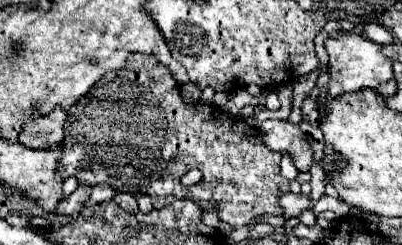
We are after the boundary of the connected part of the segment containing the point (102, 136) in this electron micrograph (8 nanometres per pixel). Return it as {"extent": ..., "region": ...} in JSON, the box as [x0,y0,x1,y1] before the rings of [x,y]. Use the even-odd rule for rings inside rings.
{"extent":[60,53,290,227],"region":[[[132,53],[120,73],[104,75],[76,105],[68,109],[64,123],[64,155],[60,159],[62,179],[74,175],[78,183],[108,183],[122,193],[148,193],[152,205],[162,209],[170,199],[194,199],[204,211],[220,205],[220,219],[232,227],[248,225],[256,215],[282,215],[278,197],[290,191],[290,181],[280,173],[280,153],[264,145],[260,133],[240,117],[230,117],[214,105],[184,105],[178,83],[166,65],[156,57]],[[190,169],[200,169],[204,179],[196,187],[182,187],[180,177]]]}

